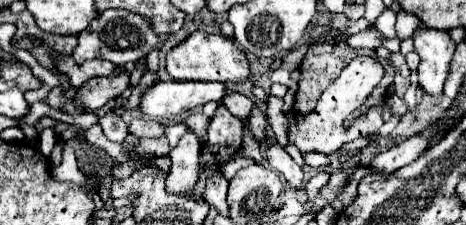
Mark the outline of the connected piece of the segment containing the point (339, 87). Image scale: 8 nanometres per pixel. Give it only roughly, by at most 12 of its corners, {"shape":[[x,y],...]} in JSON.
{"shape":[[356,57],[320,95],[314,111],[286,113],[288,143],[302,153],[334,153],[380,129],[380,105],[352,127],[384,75]]}

